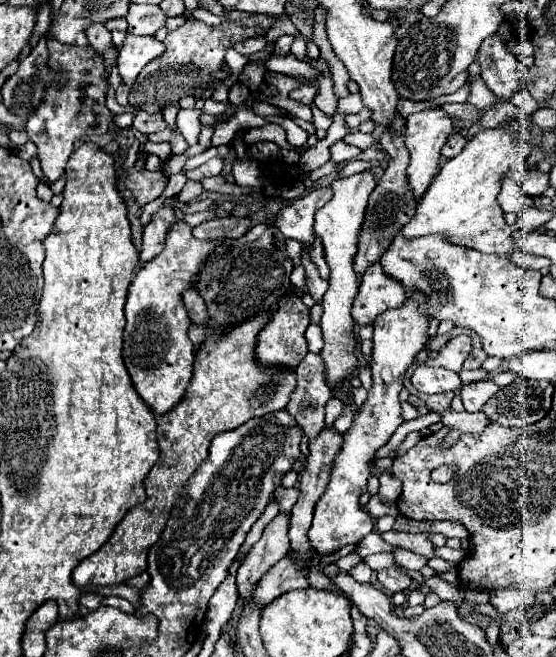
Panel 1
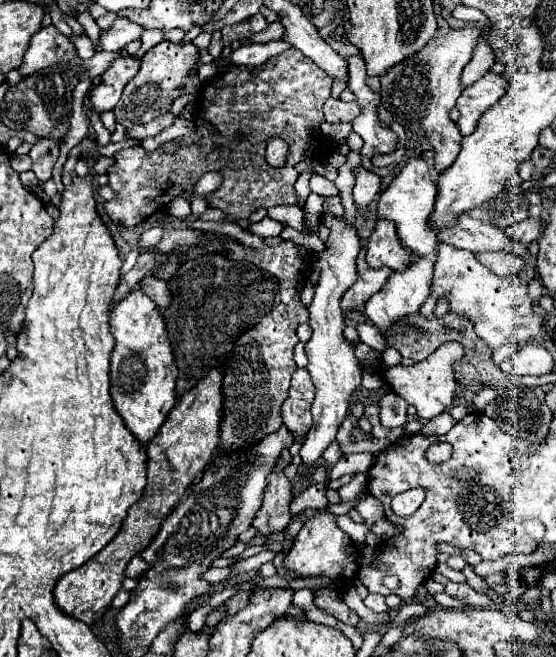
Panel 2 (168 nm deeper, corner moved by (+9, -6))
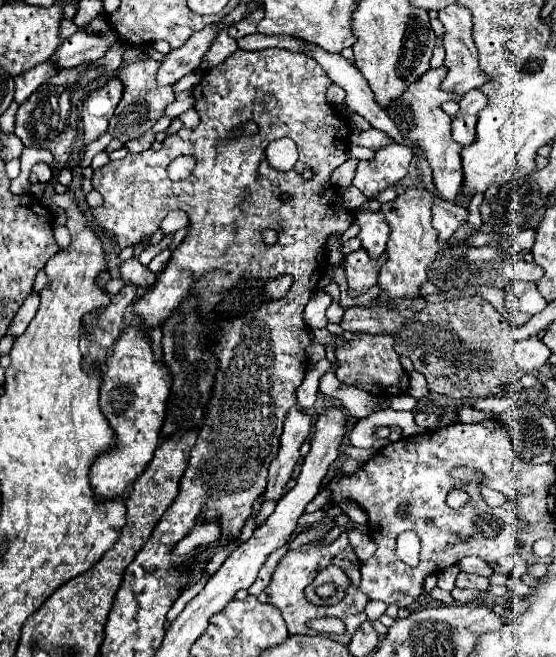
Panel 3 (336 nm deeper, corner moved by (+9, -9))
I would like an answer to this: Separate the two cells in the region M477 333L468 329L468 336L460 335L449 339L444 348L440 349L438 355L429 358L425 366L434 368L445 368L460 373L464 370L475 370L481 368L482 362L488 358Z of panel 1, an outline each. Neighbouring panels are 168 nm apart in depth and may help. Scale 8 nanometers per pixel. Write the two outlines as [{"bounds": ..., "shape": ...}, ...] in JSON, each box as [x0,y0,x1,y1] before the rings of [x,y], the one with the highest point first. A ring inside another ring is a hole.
[{"bounds":[464,329,489,370],"shape":[[[468,329],[468,336],[472,342],[472,351],[470,351],[469,356],[464,361],[464,370],[475,370],[481,368],[482,362],[485,361],[489,356],[485,353],[483,349],[483,345],[479,337],[477,337],[477,333],[472,331],[472,329]]]},{"bounds":[425,335,472,373],"shape":[[[460,335],[449,339],[444,348],[440,349],[438,355],[429,358],[425,366],[434,368],[445,368],[460,373],[463,369],[462,364],[472,351],[472,342],[470,337]]]}]

